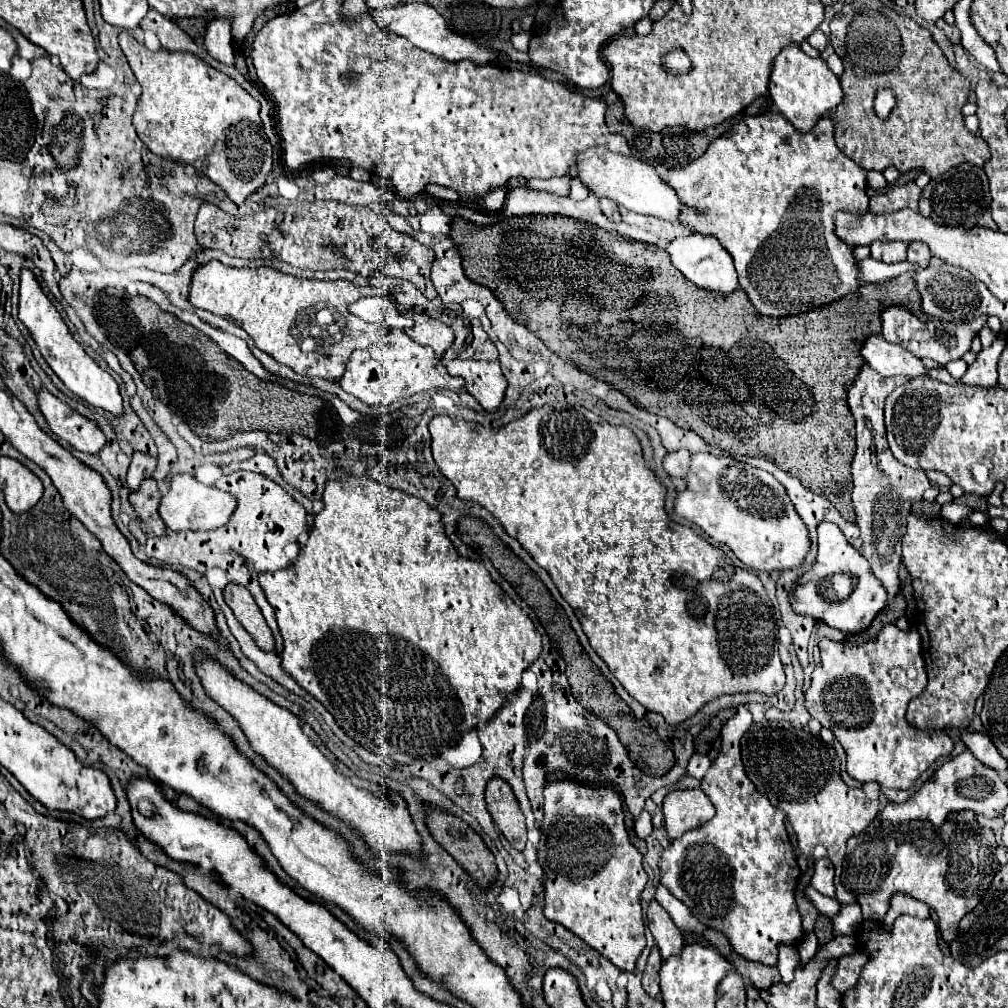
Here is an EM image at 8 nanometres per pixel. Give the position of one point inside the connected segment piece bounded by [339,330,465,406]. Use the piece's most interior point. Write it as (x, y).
(395, 367)

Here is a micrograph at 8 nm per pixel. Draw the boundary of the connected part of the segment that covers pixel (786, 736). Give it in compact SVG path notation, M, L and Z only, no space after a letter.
M787 720L755 722L741 738L741 760L757 790L765 794L773 806L781 806L787 814L797 836L800 856L807 858L817 844L823 844L835 868L837 900L841 904L856 903L855 896L840 882L845 842L863 832L877 816L881 786L871 782L859 788L849 788L841 780L841 762L835 746L825 744L819 736L805 732L803 728L793 728Z

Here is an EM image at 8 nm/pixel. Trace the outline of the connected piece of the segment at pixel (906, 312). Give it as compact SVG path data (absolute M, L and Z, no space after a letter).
M895 304L895 306L889 306L887 310L883 310L883 314L881 314L881 326L883 326L881 334L883 334L883 338L887 342L899 344L903 350L909 350L913 356L917 356L917 358L931 358L937 364L945 366L947 362L959 360L965 352L971 350L971 340L985 326L985 320L987 320L985 315L977 317L972 322L960 325L939 320L939 318L921 320L909 308L905 308L901 304Z

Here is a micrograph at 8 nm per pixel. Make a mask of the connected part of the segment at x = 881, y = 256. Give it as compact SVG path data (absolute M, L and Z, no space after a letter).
M873 242L871 256L881 262L901 262L907 258L907 242Z

